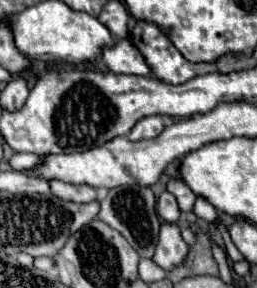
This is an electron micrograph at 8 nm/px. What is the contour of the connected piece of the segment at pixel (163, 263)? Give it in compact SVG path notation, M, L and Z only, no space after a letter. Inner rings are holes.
M163 223L153 261L165 271L171 271L173 267L181 265L185 257L187 257L187 243L183 241L179 227L171 223Z

